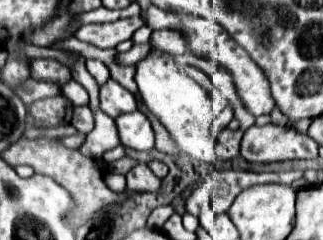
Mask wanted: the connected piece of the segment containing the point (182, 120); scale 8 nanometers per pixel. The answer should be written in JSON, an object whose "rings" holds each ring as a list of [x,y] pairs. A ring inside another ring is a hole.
{"rings":[[[151,45],[149,55],[135,65],[135,83],[139,87],[143,103],[165,125],[165,129],[171,133],[179,149],[195,157],[197,161],[215,163],[213,145],[215,145],[215,135],[221,131],[221,123],[217,119],[219,105],[213,103],[209,93],[199,83],[195,83],[191,77],[183,75],[177,69],[173,55]]]}

